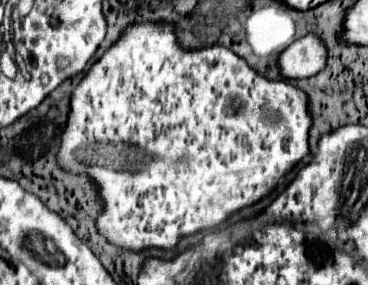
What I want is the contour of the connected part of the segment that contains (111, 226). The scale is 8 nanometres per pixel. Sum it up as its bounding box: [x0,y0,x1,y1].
[56,21,314,253]

